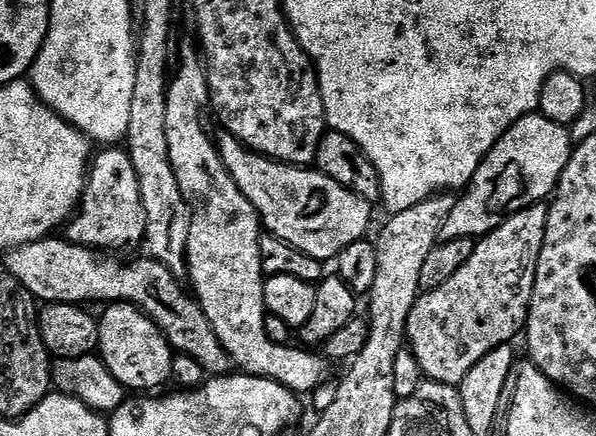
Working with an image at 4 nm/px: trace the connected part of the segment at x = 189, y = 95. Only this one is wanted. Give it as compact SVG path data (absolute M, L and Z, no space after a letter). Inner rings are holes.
M190 39L182 43L182 68L173 72L166 88L166 108L168 114L164 121L164 129L168 133L168 157L172 161L172 169L176 173L176 181L180 181L180 193L184 193L187 203L192 208L192 229L188 237L186 250L186 266L188 279L194 282L193 294L202 311L208 317L212 329L216 329L216 337L220 337L220 345L229 353L231 360L238 363L239 368L249 374L260 375L267 379L275 379L289 391L305 397L314 391L326 379L327 360L321 354L309 355L306 351L293 351L293 346L285 343L273 343L266 332L266 302L262 284L262 258L260 257L260 241L264 234L264 224L256 208L250 204L248 197L240 193L236 181L232 177L220 153L215 136L206 132L202 124L202 107L210 107L210 76L204 62L203 52L199 44Z

